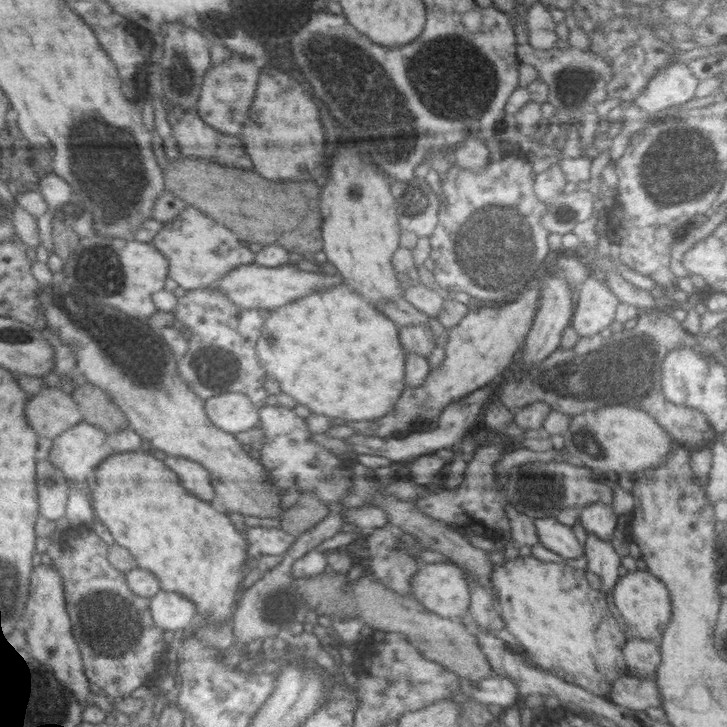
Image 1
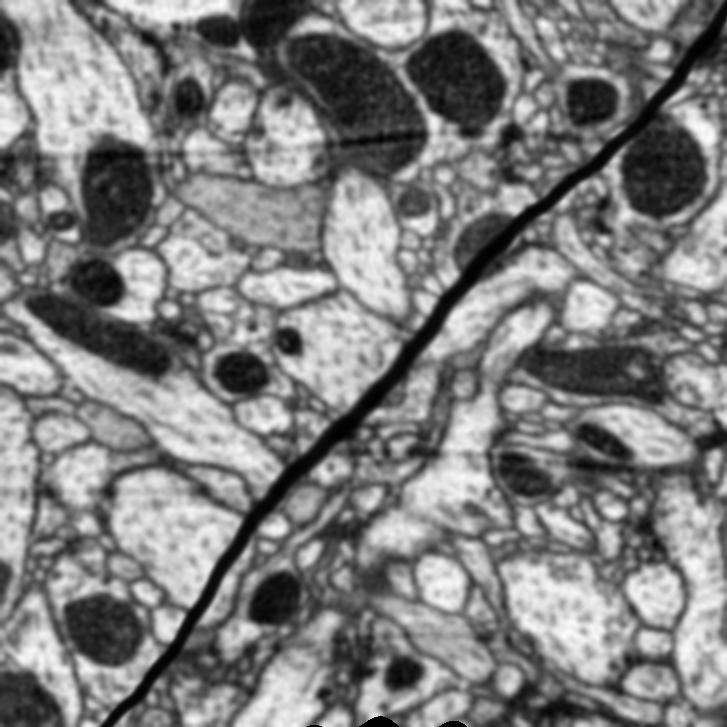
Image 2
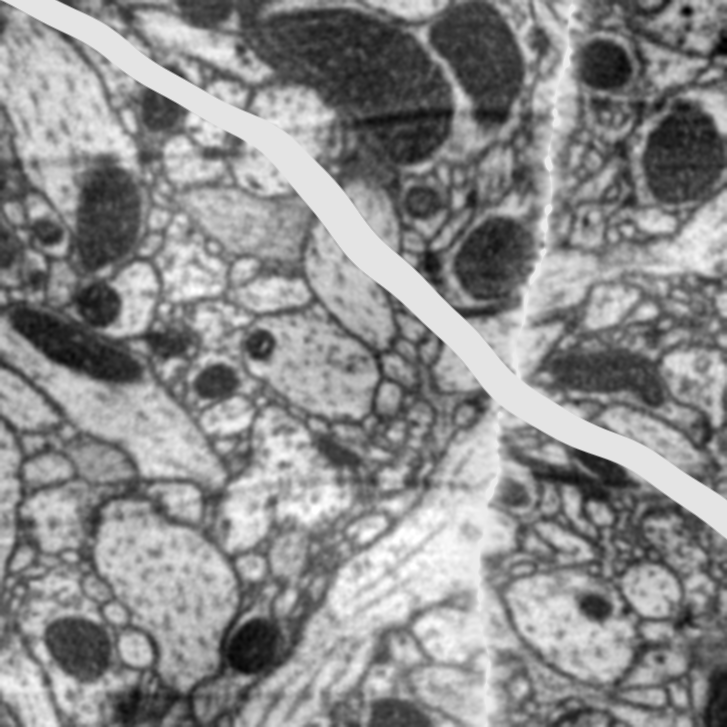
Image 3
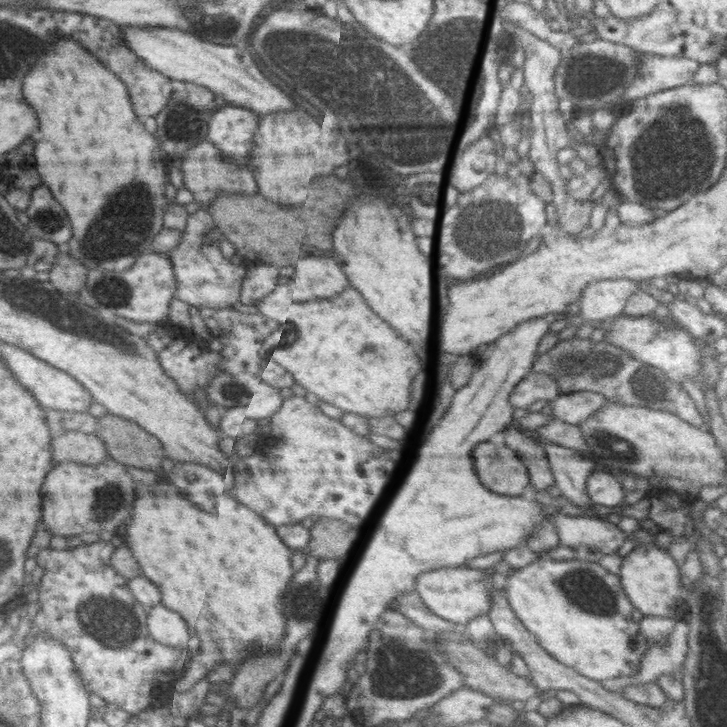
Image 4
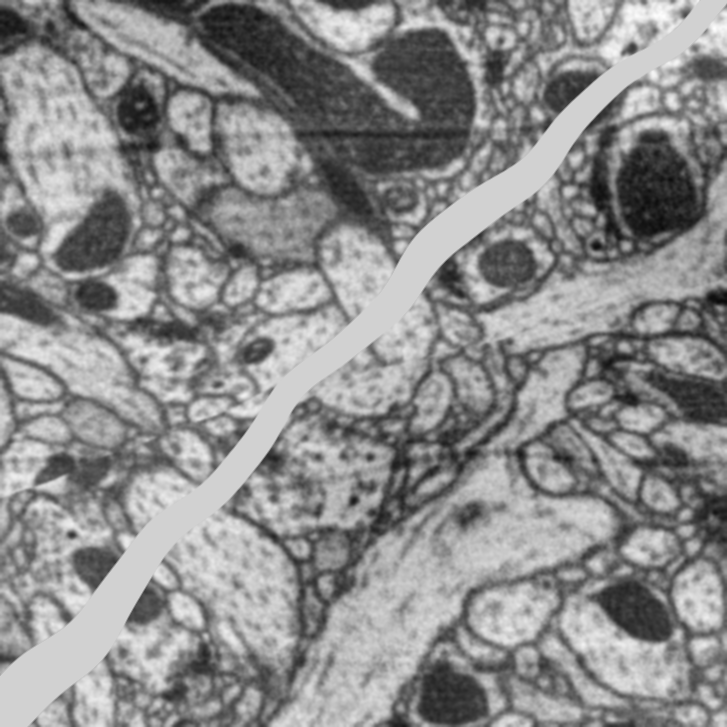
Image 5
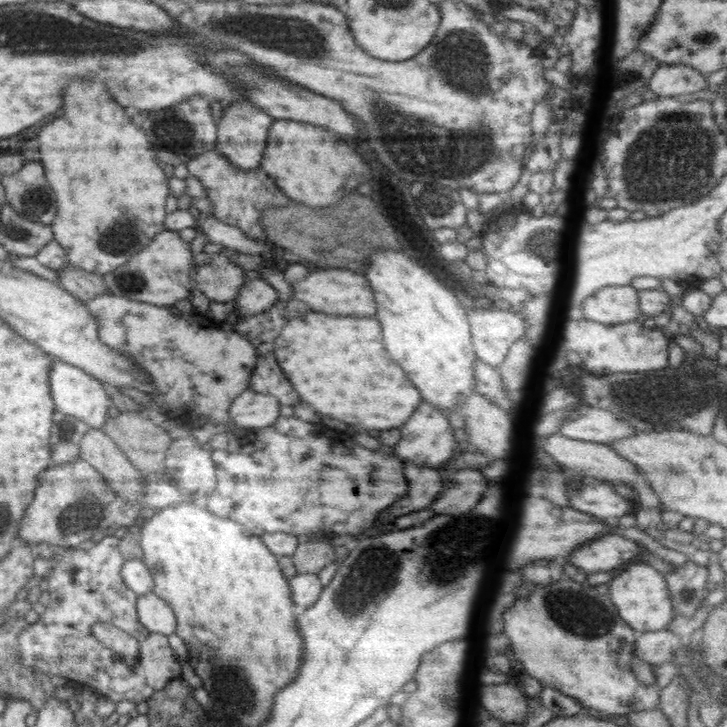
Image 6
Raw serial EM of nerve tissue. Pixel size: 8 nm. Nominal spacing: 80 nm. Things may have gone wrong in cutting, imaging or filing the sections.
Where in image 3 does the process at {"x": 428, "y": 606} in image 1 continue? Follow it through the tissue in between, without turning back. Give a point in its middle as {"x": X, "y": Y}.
{"x": 450, "y": 637}

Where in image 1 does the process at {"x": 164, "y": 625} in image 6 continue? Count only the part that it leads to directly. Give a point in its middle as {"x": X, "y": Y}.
{"x": 169, "y": 611}

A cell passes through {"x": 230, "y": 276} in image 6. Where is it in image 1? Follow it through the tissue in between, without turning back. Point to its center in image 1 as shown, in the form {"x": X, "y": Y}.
{"x": 202, "y": 251}

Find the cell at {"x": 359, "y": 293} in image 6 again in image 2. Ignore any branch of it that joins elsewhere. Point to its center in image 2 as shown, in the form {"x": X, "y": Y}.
{"x": 285, "y": 287}

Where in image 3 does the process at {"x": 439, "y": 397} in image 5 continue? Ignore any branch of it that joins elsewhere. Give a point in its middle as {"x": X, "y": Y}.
{"x": 389, "y": 395}

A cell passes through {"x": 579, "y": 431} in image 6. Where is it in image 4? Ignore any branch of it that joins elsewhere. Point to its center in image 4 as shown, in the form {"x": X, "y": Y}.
{"x": 574, "y": 409}

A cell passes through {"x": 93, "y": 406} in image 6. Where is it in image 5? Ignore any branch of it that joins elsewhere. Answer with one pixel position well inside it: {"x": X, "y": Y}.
{"x": 34, "y": 384}

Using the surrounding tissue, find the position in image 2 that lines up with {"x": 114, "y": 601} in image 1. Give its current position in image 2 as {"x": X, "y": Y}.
{"x": 113, "y": 610}

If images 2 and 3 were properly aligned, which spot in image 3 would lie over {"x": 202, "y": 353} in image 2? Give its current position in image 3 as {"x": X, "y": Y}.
{"x": 179, "y": 366}

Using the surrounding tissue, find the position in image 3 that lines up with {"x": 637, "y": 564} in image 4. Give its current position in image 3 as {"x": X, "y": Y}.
{"x": 638, "y": 578}

